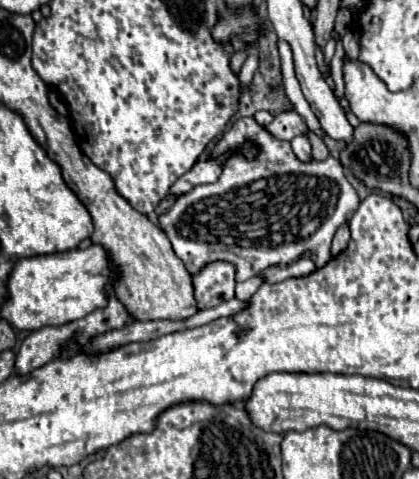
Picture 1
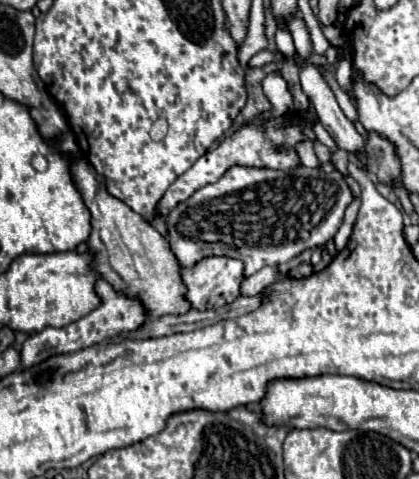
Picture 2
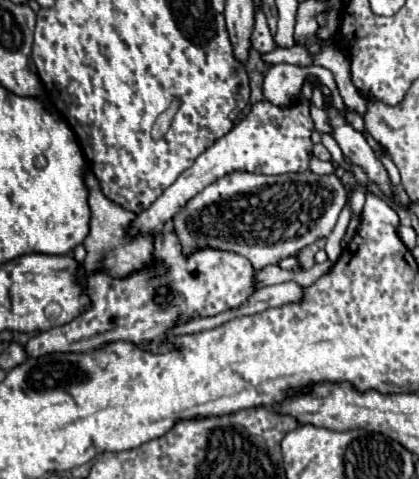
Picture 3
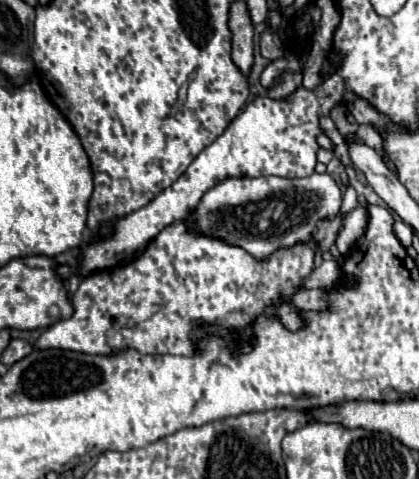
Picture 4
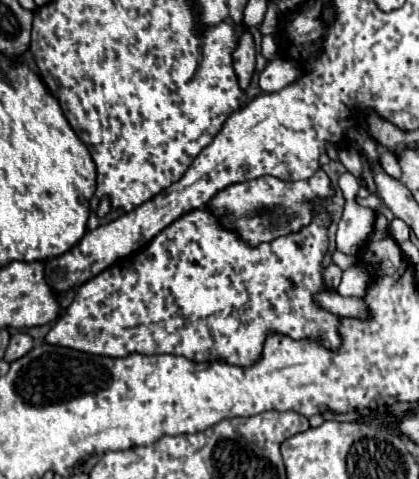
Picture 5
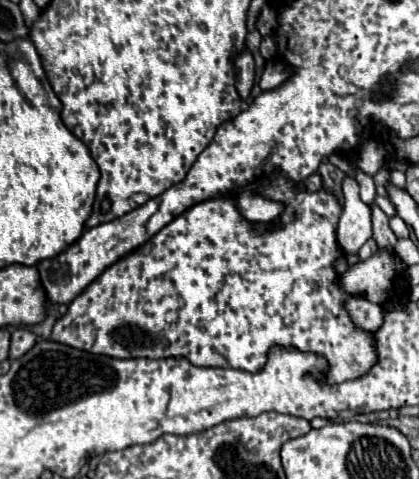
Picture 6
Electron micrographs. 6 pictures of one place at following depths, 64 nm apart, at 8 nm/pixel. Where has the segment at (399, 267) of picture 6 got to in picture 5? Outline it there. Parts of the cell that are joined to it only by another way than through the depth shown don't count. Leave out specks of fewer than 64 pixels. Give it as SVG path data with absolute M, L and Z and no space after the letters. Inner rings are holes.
M354 264L342 272L342 282L338 286L338 294L342 296L364 296L364 288L368 288L368 268L364 264Z

